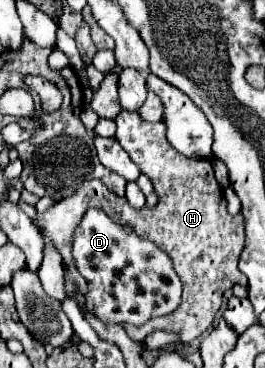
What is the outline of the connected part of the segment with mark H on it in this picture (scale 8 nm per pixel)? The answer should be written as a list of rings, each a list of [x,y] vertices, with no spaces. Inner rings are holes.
[[[121,111],[115,123],[117,123],[119,143],[123,143],[131,159],[137,161],[137,167],[141,169],[141,173],[151,179],[155,193],[159,197],[157,205],[155,207],[145,205],[141,209],[135,209],[125,199],[113,197],[113,193],[109,193],[103,183],[87,181],[71,197],[57,201],[43,215],[37,215],[35,223],[37,227],[43,225],[45,235],[53,239],[63,261],[67,261],[71,271],[69,273],[71,277],[67,277],[69,285],[75,281],[79,285],[77,289],[83,295],[87,293],[87,281],[75,267],[71,247],[73,247],[75,229],[79,227],[87,209],[97,207],[105,211],[111,219],[115,219],[115,223],[129,225],[139,237],[153,241],[167,255],[171,255],[173,269],[183,283],[181,305],[167,317],[151,319],[149,323],[139,327],[131,323],[121,323],[121,327],[127,331],[127,335],[133,341],[143,341],[147,333],[153,333],[157,329],[167,333],[177,333],[179,339],[185,343],[193,341],[213,325],[215,313],[219,311],[223,301],[223,291],[233,287],[235,283],[247,285],[247,277],[237,269],[239,255],[243,251],[243,237],[245,237],[243,215],[233,217],[227,213],[227,201],[223,197],[219,183],[215,181],[213,165],[205,163],[205,159],[185,157],[179,151],[175,151],[175,147],[171,147],[171,143],[165,137],[167,127],[163,121],[149,123],[139,113]]]

